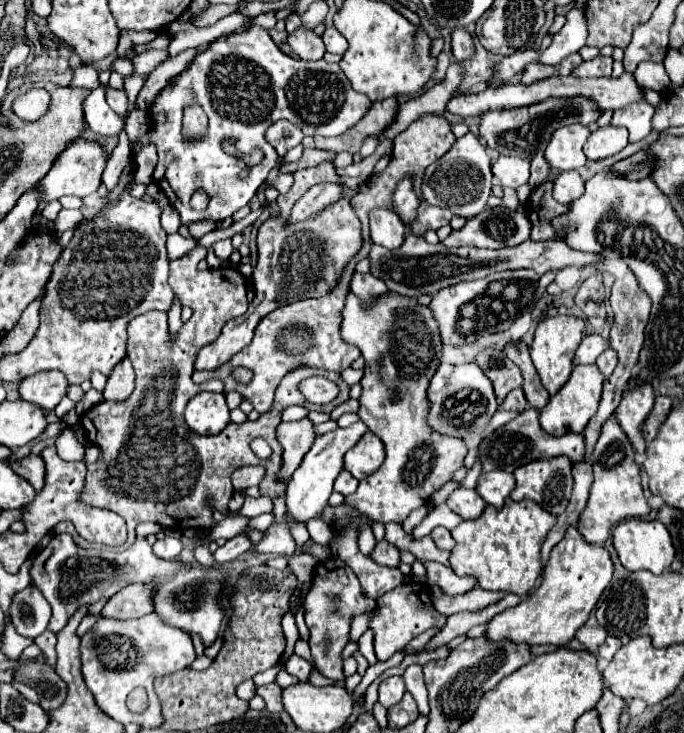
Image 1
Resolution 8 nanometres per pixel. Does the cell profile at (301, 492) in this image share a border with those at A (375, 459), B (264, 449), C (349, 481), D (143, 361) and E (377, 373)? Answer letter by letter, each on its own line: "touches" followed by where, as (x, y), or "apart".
A: touches (352, 447)
B: apart
C: touches (334, 480)
D: touches (286, 488)
E: touches (364, 424)

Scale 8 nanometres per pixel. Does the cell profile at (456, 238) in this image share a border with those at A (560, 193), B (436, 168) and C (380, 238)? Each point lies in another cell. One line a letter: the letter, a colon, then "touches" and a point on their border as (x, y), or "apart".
A: apart
B: touches (477, 214)
C: apart

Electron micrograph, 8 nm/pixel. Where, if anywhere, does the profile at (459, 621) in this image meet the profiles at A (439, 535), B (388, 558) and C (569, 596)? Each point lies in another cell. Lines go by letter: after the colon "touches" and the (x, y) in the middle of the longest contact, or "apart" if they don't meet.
A: apart
B: apart
C: touches (506, 609)

